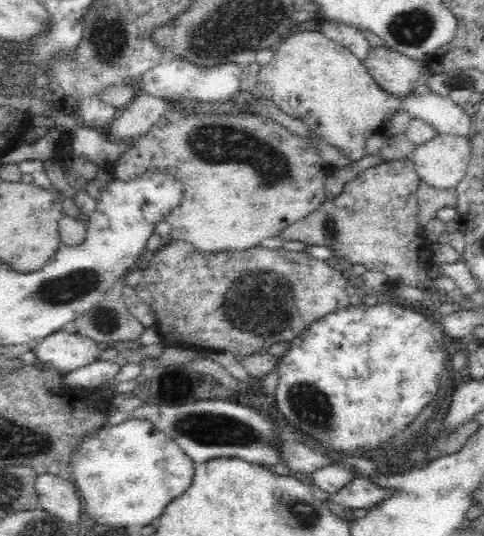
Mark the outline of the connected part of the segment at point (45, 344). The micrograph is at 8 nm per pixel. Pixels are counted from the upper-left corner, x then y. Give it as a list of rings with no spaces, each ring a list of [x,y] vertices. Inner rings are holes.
[[[60,330],[36,342],[32,351],[41,365],[65,374],[98,360],[99,347],[89,337]]]

